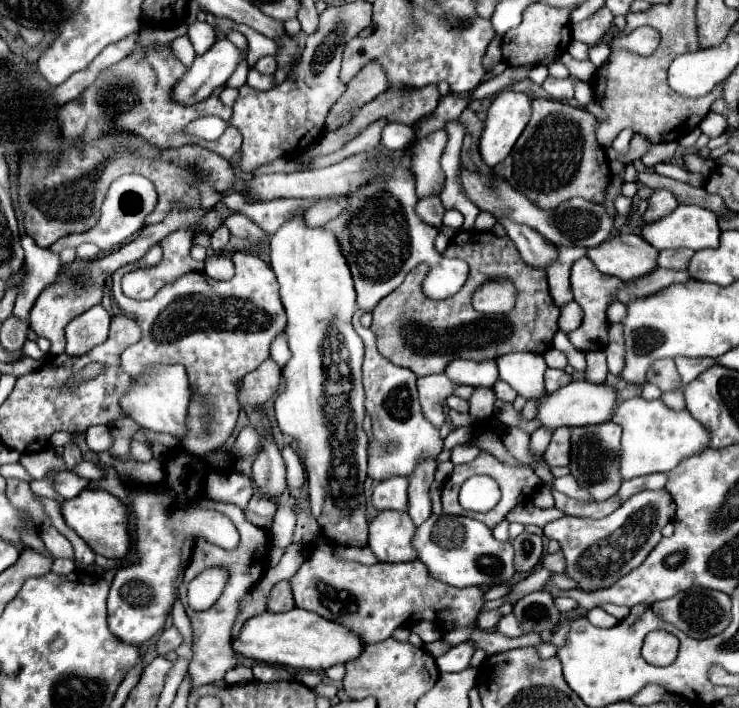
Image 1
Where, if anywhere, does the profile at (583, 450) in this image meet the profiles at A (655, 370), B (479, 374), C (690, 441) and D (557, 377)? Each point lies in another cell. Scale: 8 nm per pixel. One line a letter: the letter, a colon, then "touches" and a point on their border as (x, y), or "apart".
A: apart
B: apart
C: touches (619, 448)
D: apart

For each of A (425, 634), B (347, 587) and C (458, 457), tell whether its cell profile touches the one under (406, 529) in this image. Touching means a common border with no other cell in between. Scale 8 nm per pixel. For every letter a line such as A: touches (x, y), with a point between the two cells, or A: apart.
A: apart
B: touches (398, 562)
C: apart

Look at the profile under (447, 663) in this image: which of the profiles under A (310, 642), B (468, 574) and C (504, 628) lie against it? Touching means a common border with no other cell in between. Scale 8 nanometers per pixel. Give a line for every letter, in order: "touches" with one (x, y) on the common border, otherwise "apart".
A: apart
B: apart
C: apart

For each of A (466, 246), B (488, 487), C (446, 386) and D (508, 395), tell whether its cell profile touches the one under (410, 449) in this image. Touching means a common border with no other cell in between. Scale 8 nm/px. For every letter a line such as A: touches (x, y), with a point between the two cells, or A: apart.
A: touches (387, 357)
B: apart
C: touches (420, 406)
D: apart

